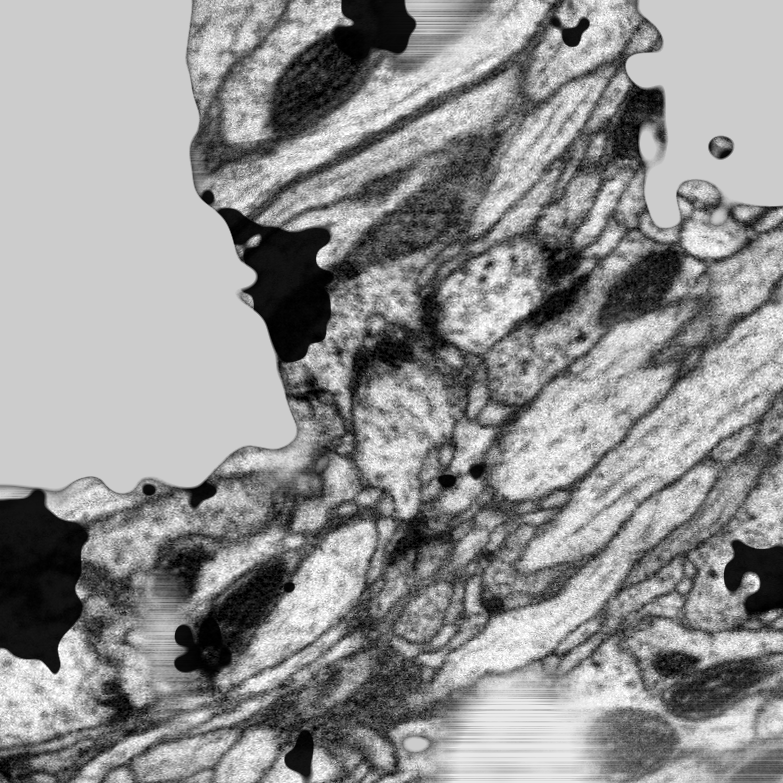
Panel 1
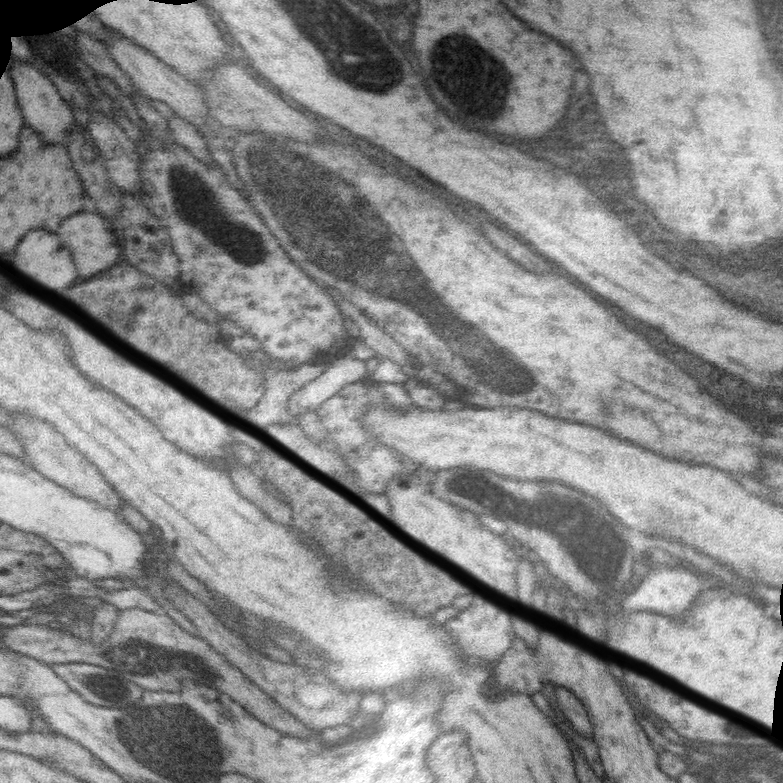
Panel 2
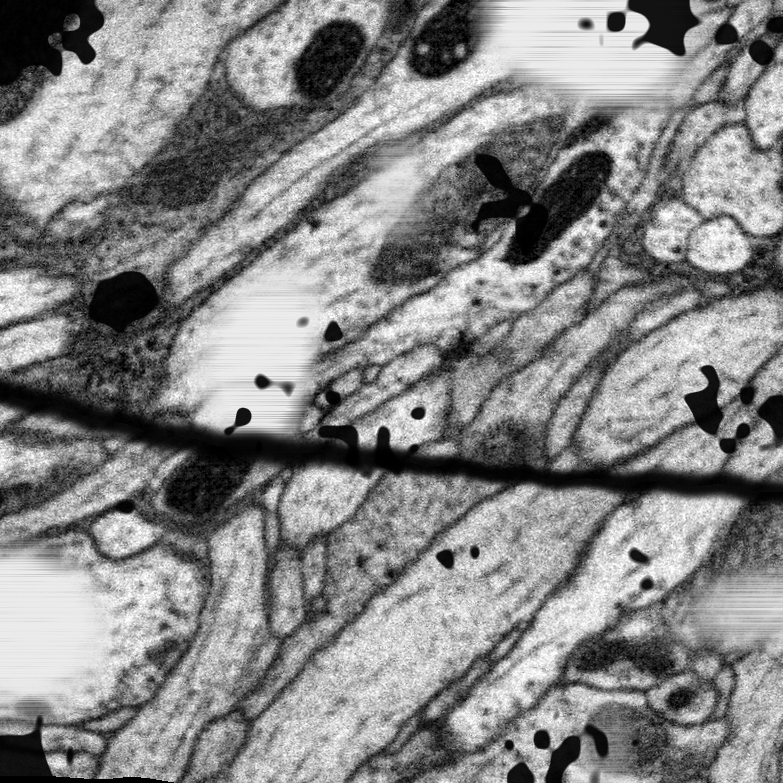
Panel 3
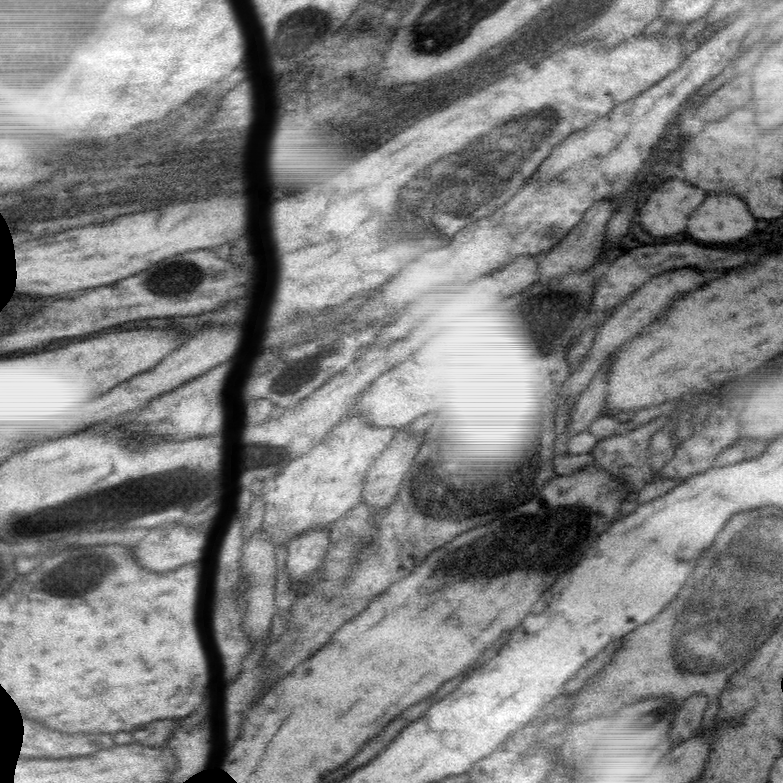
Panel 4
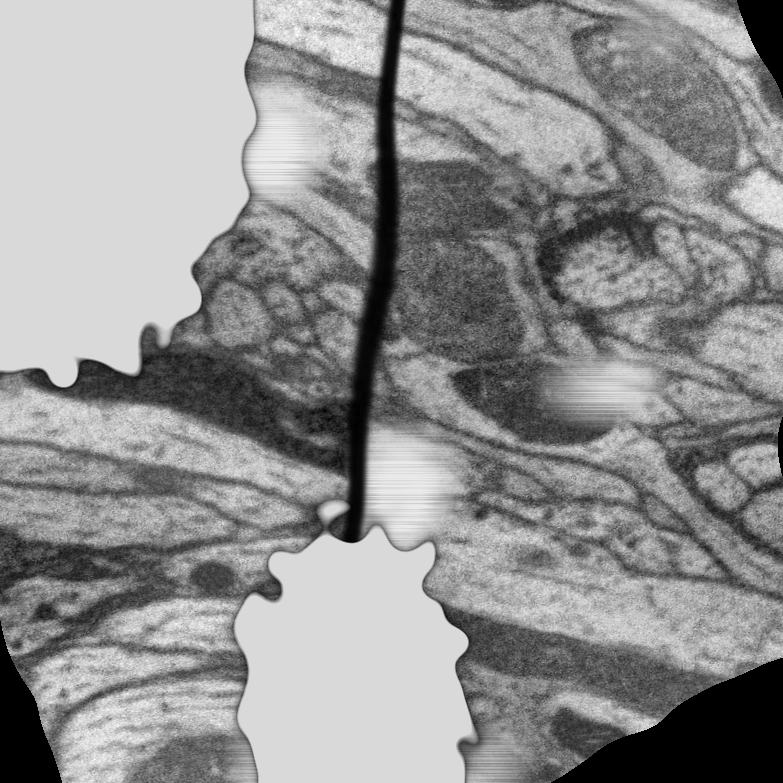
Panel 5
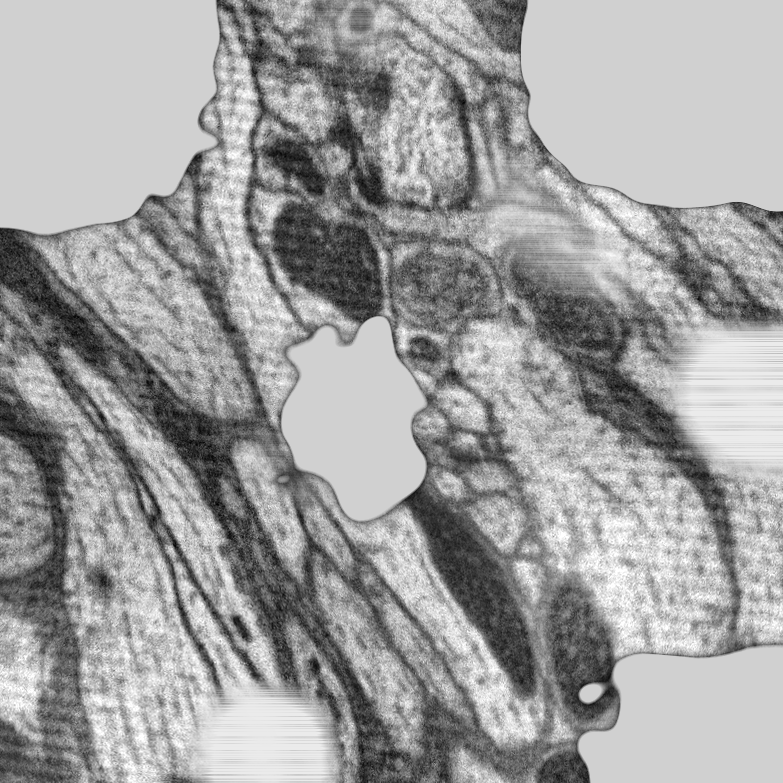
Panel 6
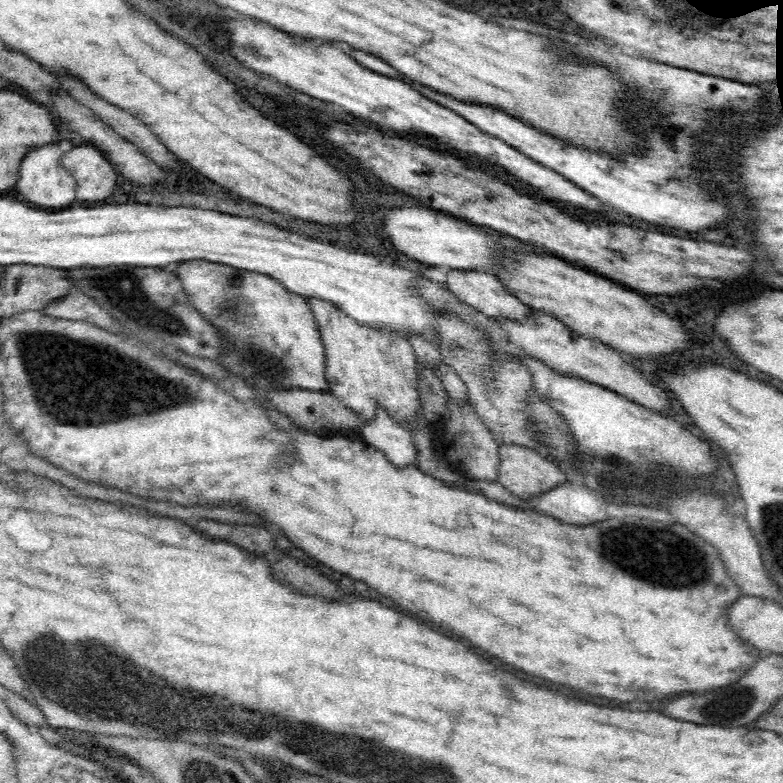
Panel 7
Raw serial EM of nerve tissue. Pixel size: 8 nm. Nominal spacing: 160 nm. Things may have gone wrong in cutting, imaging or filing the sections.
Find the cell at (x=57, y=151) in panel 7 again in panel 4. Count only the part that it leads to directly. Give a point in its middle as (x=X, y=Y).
(x=720, y=220)

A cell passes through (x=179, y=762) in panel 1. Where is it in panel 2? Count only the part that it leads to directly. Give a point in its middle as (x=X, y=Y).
(x=572, y=709)

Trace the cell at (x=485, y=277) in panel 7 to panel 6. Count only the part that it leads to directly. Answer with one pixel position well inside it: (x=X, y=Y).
(x=320, y=528)

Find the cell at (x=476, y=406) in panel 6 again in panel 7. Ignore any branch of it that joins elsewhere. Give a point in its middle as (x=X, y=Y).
(x=382, y=433)

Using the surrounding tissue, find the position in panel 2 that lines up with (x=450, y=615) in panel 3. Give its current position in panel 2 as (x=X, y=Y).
(x=345, y=629)

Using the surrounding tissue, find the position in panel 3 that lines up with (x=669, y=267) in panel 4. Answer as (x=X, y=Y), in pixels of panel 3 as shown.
(x=674, y=286)

